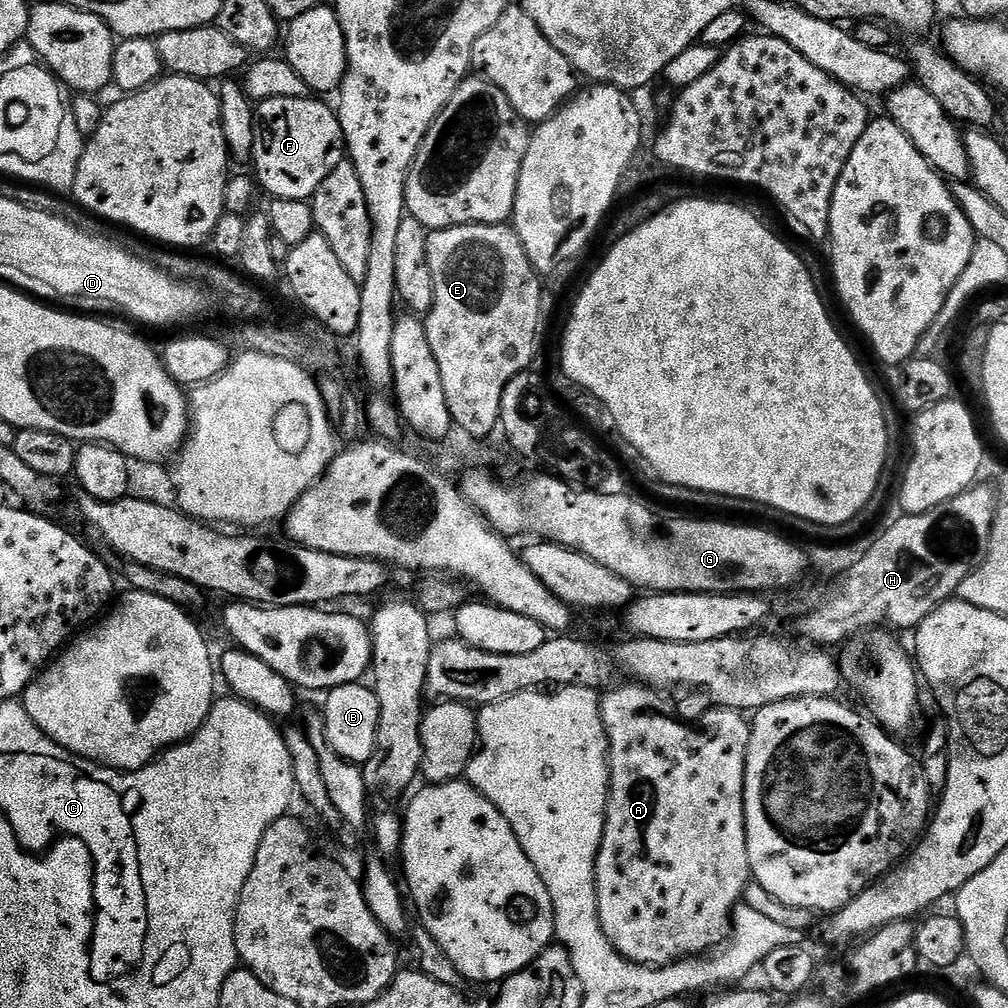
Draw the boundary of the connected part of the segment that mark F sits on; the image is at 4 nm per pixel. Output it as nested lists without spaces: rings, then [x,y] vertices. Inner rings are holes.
[[[303,96],[302,98],[270,98],[269,100],[259,101],[255,105],[256,121],[254,122],[254,150],[252,151],[252,159],[250,161],[251,167],[256,167],[254,171],[255,179],[258,181],[259,187],[264,188],[269,192],[269,197],[277,200],[307,200],[311,201],[312,195],[318,190],[318,186],[322,186],[322,178],[326,178],[326,174],[330,174],[330,170],[334,170],[334,166],[338,166],[341,160],[346,156],[346,145],[344,142],[344,135],[342,134],[342,126],[340,125],[340,117],[328,104],[323,104],[323,99],[309,98]]]

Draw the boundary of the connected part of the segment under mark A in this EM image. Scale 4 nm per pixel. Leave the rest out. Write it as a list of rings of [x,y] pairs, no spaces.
[[[639,682],[624,683],[628,684],[622,685],[621,688],[609,687],[600,698],[600,717],[608,735],[608,809],[604,815],[604,833],[596,859],[598,918],[602,922],[606,938],[614,946],[614,950],[622,954],[622,958],[647,968],[670,967],[680,960],[703,957],[719,949],[727,941],[732,929],[732,912],[736,905],[743,901],[744,891],[752,880],[744,813],[744,775],[752,729],[741,713],[719,706],[713,707],[713,712],[708,712],[687,724],[676,713],[675,706],[664,697],[667,695],[663,691],[649,688]]]

